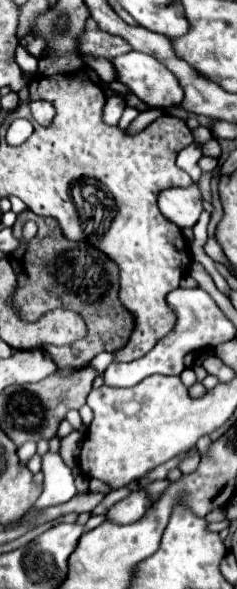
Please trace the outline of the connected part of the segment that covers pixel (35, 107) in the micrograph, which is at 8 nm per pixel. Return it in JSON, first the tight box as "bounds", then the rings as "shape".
{"bounds":[30,101,55,126],"shape":[[[30,101],[30,109],[36,121],[42,126],[48,126],[55,115],[55,109],[47,101]]]}

